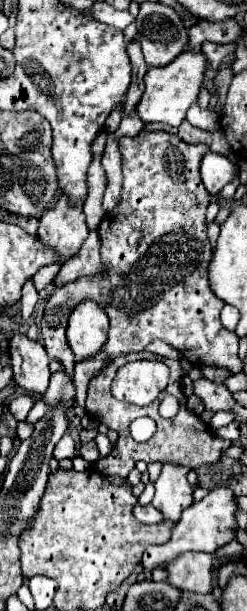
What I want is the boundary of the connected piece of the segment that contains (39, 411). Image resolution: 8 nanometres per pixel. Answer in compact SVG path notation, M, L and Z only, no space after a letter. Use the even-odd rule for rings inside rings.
M40 398L37 400L37 402L27 415L25 421L27 421L28 423L35 423L51 410L51 406L46 404L44 400Z

